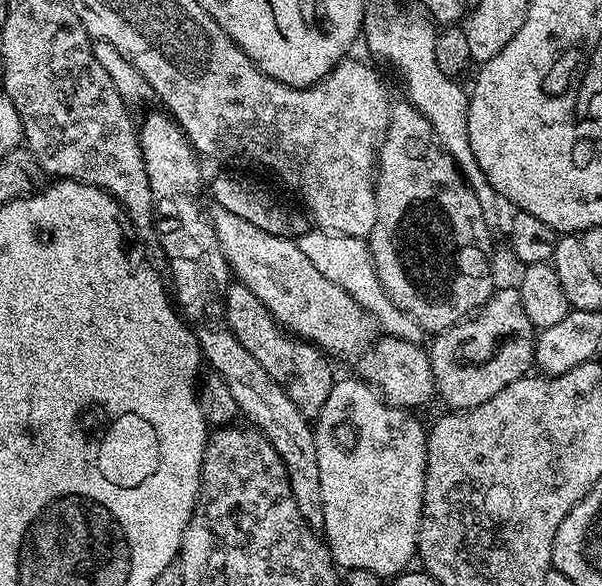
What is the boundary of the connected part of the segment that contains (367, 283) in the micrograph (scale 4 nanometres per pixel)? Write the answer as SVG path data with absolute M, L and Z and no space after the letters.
M310 228L301 235L300 245L304 256L308 256L308 260L312 260L312 264L316 264L316 268L324 272L328 280L332 280L332 284L340 284L340 288L344 288L344 292L348 292L352 300L360 303L389 337L417 343L423 341L422 325L408 312L401 310L384 290L384 284L380 284L380 276L374 267L374 257L370 255L369 245L363 239Z

